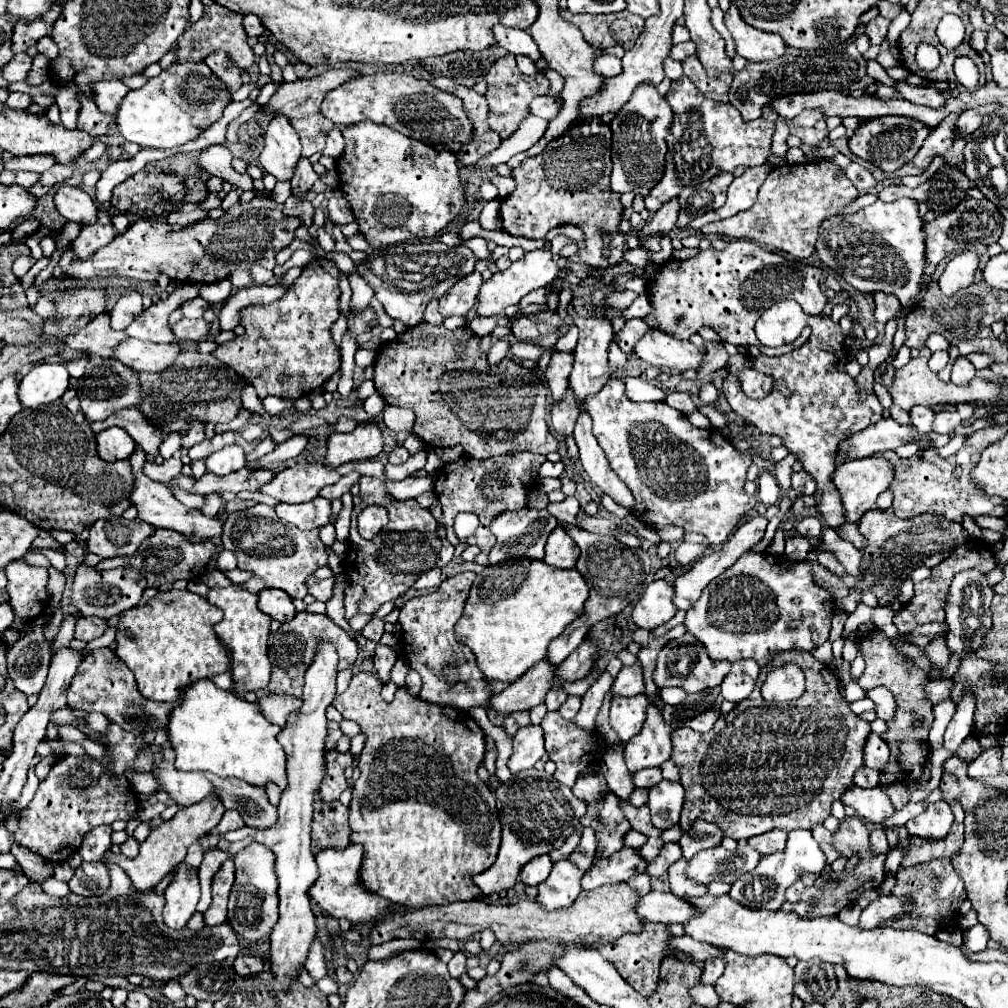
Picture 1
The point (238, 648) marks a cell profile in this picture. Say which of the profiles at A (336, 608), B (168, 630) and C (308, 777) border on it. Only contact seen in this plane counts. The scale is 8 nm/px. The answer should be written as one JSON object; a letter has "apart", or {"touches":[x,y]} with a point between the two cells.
{"A":"apart","B":{"touches":[216,633]},"C":"apart"}

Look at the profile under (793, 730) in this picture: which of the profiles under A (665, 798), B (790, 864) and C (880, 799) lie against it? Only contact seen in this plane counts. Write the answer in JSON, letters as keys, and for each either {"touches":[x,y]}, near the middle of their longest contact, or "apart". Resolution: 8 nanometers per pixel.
{"A":{"touches":[683,800]},"B":{"touches":[800,828]},"C":{"touches":[846,791]}}

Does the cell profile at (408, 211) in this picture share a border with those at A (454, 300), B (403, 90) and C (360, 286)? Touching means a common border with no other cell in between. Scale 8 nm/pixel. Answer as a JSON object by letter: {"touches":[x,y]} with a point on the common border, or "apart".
{"A":"apart","B":{"touches":[401,133]},"C":"apart"}

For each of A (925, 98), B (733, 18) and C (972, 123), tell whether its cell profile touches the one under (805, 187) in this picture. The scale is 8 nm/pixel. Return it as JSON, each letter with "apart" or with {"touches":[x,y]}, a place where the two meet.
{"A":"apart","B":"apart","C":"apart"}

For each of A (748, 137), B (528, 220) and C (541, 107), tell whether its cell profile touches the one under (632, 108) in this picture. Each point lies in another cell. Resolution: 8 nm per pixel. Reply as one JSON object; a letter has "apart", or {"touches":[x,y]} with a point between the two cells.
{"A":{"touches":[667,146]},"B":{"touches":[611,163]},"C":"apart"}

